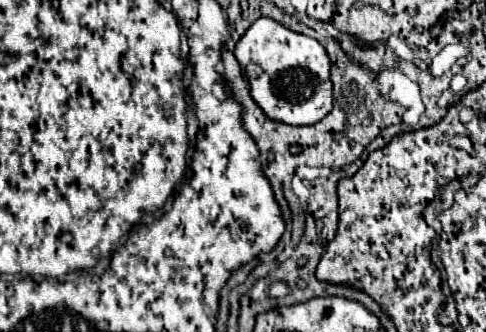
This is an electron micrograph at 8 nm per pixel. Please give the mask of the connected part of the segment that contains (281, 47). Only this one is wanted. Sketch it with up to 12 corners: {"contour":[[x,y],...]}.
{"contour":[[259,18],[237,42],[269,118],[331,112],[331,60],[315,38]]}

